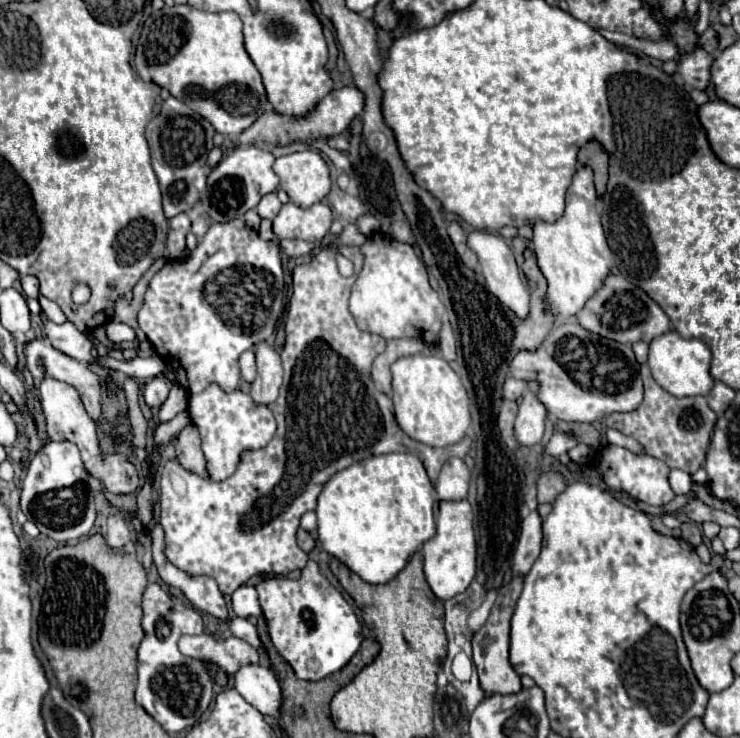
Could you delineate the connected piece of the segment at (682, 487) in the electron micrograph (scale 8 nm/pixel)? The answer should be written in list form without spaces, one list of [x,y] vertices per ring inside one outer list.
[[[672,468],[672,470],[670,470],[668,482],[670,482],[674,494],[688,494],[688,492],[690,492],[690,486],[692,486],[690,474],[684,472],[684,470],[678,470],[678,468]]]

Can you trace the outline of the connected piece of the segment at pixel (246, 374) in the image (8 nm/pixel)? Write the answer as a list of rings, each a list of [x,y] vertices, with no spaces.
[[[246,350],[240,356],[240,370],[242,370],[242,378],[246,382],[252,382],[252,378],[256,378],[256,362],[254,362],[254,350]]]

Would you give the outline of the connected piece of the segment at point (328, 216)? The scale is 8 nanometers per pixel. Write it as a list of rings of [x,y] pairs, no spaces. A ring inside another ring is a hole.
[[[288,202],[272,220],[272,232],[278,238],[298,238],[304,242],[320,242],[332,224],[332,210],[318,202],[310,208],[298,208]]]

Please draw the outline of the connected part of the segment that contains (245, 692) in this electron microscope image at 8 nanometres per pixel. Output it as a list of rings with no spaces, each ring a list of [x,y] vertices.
[[[260,664],[240,668],[236,674],[236,690],[264,716],[280,718],[282,690],[272,670]]]

